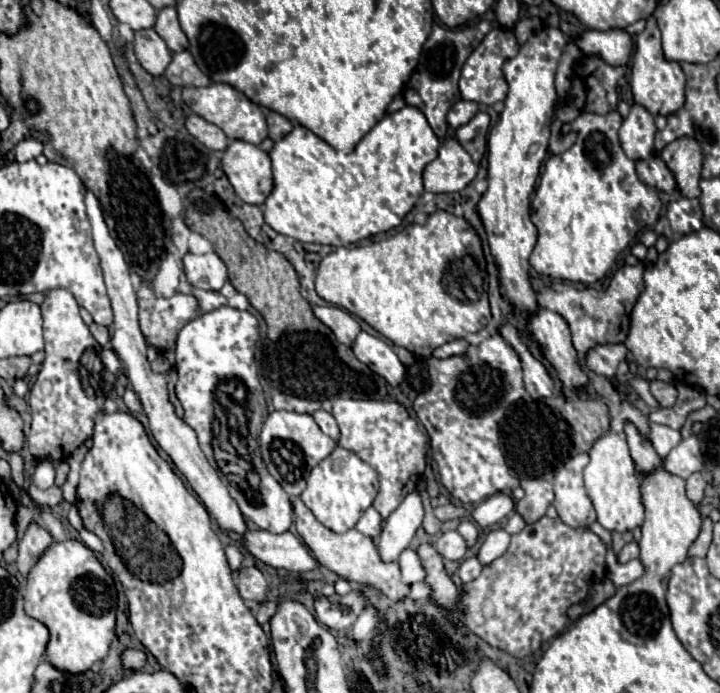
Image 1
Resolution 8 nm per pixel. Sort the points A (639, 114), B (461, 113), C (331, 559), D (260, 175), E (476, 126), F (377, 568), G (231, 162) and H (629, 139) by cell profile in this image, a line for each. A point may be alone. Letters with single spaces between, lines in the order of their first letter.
A H
B
C F
D G
E

